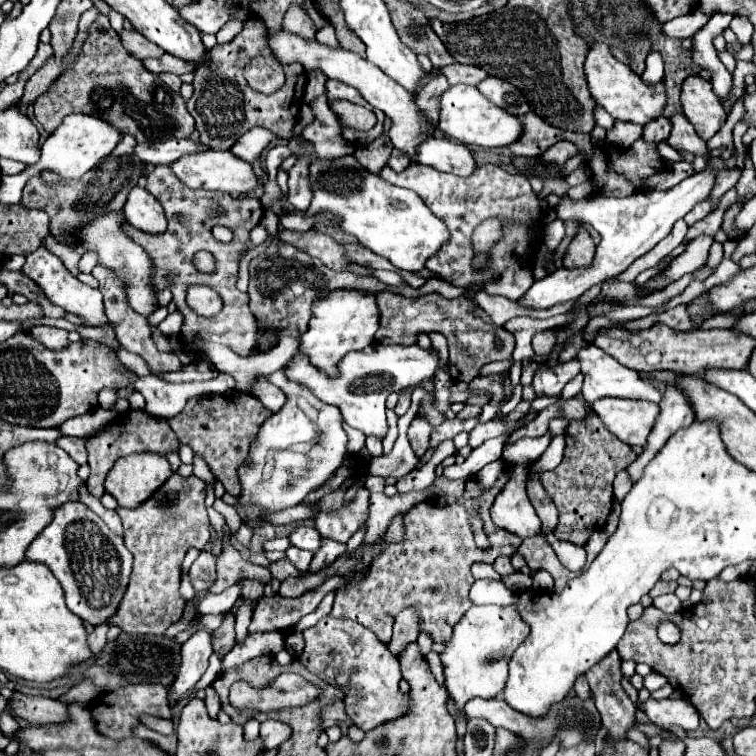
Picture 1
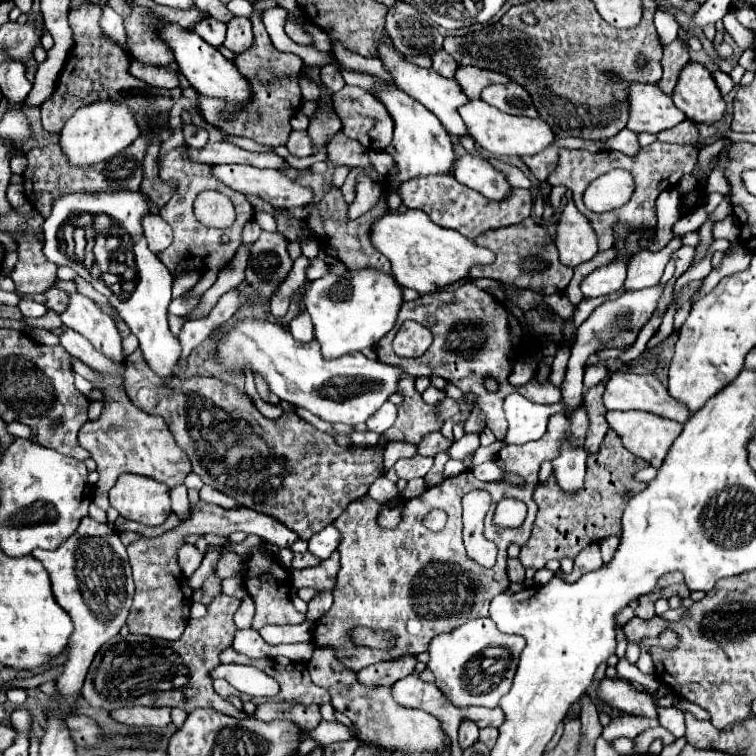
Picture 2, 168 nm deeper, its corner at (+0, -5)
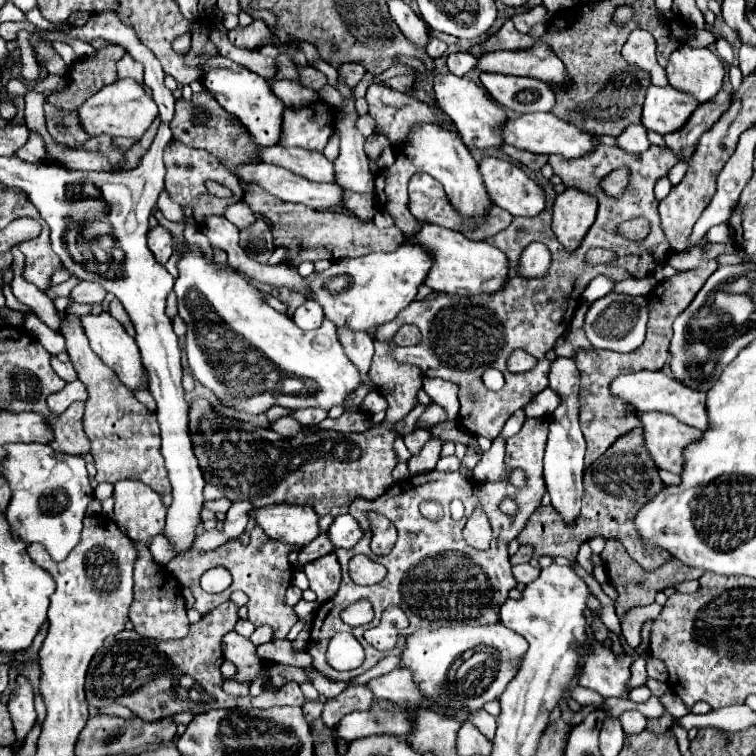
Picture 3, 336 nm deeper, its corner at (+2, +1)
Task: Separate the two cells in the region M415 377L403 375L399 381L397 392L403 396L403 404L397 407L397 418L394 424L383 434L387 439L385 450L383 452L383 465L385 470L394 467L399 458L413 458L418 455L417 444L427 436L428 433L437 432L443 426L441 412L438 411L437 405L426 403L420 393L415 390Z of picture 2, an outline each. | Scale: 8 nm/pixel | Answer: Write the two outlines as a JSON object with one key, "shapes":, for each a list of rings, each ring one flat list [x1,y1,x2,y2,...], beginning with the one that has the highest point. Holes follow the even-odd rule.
{"shapes":[[[403,375,397,392,403,396,403,404,397,407,394,424,383,434,387,442,406,441,417,445,428,433,437,432,443,426,437,405,426,403,415,390,415,377]],[[406,441,387,442,383,452,384,469,390,470,399,458,413,458,416,455,418,455,417,445]]]}

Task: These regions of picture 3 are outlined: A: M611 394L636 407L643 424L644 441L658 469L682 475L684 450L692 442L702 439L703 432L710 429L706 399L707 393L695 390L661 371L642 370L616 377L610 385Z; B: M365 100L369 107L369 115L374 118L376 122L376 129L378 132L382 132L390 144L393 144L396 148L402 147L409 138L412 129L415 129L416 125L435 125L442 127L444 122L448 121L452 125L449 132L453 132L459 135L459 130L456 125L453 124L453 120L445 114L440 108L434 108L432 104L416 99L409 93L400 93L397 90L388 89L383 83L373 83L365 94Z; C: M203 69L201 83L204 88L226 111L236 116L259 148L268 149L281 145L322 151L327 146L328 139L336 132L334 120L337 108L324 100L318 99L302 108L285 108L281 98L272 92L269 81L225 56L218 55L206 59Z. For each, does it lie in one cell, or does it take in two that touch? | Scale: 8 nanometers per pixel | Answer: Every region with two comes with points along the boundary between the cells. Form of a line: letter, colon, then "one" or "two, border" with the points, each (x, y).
A: two, border (639, 412), (667, 413), (683, 423), (692, 425), (702, 433)
B: one
C: two, border (285, 108), (282, 113), (279, 144)

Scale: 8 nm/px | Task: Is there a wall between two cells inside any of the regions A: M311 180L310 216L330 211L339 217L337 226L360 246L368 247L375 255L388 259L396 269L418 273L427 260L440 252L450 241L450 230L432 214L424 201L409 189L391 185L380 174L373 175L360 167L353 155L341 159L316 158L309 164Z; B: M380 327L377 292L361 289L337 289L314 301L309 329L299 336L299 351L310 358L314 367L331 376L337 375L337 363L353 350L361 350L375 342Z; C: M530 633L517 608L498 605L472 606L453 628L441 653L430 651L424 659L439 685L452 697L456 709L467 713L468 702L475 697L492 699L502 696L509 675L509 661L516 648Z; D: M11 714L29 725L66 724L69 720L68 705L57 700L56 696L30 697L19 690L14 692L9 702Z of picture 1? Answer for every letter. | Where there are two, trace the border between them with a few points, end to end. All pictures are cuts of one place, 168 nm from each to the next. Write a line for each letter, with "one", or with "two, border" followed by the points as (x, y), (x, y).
A: one
B: one
C: two, border (439, 653), (443, 670), (445, 686)
D: one

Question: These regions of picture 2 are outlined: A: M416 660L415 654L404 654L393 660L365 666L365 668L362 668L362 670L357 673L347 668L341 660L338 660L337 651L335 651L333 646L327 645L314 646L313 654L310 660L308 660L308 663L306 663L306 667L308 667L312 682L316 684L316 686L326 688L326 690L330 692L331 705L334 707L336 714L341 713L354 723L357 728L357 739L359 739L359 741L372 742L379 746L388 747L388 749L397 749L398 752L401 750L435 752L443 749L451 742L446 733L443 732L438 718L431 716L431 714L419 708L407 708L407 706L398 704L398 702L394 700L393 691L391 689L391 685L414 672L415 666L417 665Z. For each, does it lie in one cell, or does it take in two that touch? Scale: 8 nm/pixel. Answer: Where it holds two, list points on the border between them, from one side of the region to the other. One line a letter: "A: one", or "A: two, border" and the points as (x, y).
A: two, border (357, 673), (357, 678), (367, 685), (390, 686)

